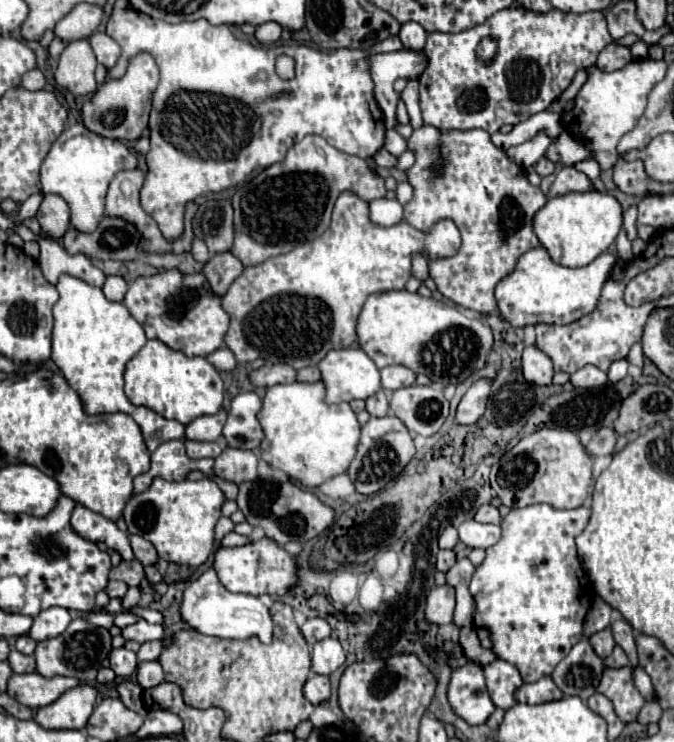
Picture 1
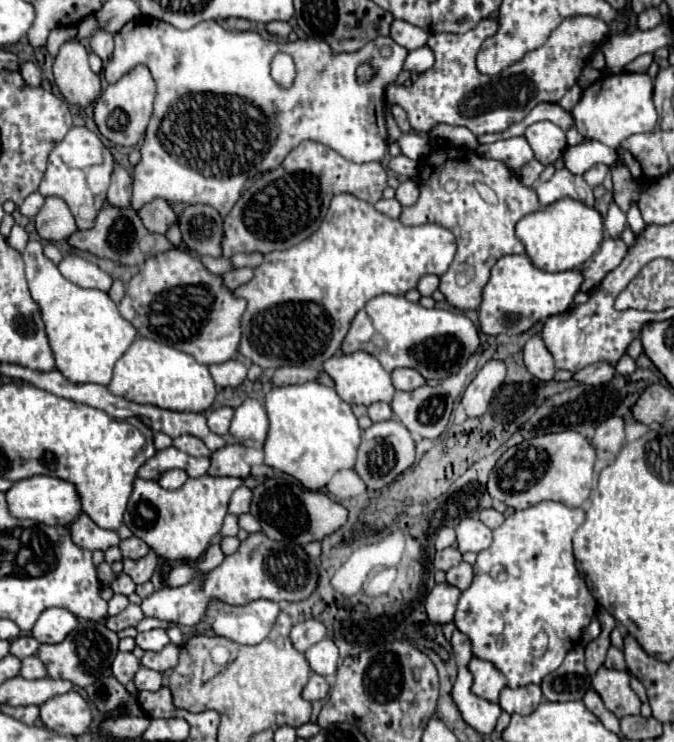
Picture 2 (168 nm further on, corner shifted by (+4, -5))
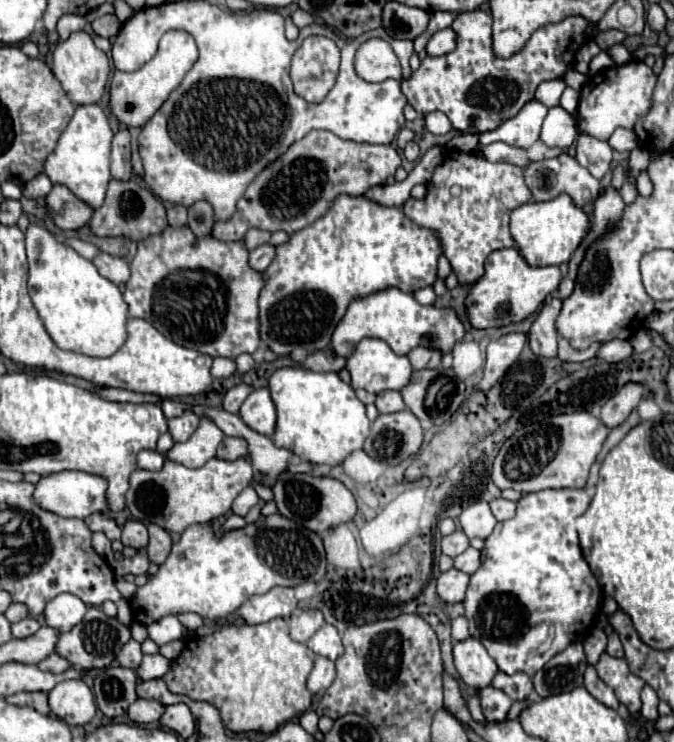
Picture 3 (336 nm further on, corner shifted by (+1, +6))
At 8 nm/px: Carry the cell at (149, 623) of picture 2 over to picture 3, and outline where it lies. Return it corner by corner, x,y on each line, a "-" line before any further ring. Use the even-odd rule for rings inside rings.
178,613
176,617
178,617
178,621
180,621
182,625
186,625
188,629
200,629
200,627
202,627
202,617
196,615
196,613

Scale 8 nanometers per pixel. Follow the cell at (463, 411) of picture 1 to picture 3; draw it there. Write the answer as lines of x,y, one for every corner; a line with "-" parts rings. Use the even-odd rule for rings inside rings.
508,333
496,341
490,341
484,377
476,385
476,389
490,391
500,381
500,377
508,371
508,367
516,361
524,343
526,343
526,335
522,335
522,333

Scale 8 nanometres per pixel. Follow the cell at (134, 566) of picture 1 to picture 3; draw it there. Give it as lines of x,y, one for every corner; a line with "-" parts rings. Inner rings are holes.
148,523
148,533
150,533
150,541
148,541
148,547
146,547
146,555
148,555
150,563
160,565
166,559
166,555
170,553
172,537
170,537
168,531
160,529
154,523

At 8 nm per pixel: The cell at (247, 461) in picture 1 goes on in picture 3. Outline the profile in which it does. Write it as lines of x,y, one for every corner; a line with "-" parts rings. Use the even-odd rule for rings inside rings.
224,437
224,441
218,447
218,453
216,453
218,459
226,459
226,461
236,461
246,455
248,455
248,445
240,437

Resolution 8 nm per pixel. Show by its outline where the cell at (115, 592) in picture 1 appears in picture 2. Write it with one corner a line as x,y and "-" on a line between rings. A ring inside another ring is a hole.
119,574
119,576
115,578
115,582
111,584
111,588
113,588
115,594
125,594
125,596
129,596
129,594
135,592
133,580
131,580
129,576
125,576
125,574

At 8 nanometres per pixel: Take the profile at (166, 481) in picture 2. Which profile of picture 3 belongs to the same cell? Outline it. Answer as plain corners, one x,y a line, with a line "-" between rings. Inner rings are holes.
140,451
138,453
138,467
150,469
150,471
160,471
164,467
164,455
156,453
156,451

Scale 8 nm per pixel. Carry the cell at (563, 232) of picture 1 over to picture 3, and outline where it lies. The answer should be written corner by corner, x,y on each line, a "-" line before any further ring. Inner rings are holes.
562,193
556,199
532,201
514,209
510,217
510,231
522,257
530,265
562,265
570,261
576,247
588,235
590,215
574,205
574,201
566,193

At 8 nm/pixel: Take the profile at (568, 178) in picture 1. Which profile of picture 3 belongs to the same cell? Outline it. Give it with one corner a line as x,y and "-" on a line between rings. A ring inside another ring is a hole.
562,153
554,159
544,159
544,161
536,161
536,163
528,165
524,171
524,177
526,177
526,185
530,187
536,201
548,201
548,199
558,197
560,193
568,193
578,207
584,207
586,203
596,201
596,197
600,195
600,181
596,177
592,177
588,173
588,169
584,169
568,153

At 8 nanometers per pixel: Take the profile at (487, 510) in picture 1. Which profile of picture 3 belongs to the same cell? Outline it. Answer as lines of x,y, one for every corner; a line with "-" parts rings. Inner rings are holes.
500,497
500,499
492,499
492,501
490,501
490,509
492,509
492,513
494,513
494,517
496,517
498,521
504,521
504,519
514,517
516,503
506,501
506,499

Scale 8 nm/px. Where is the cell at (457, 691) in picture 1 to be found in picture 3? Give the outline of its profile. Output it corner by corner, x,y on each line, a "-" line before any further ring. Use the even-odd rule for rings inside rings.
488,685
488,687
480,689
478,695
480,695
480,705
482,705
482,713
484,713
486,721
504,721
506,719
512,699
504,691

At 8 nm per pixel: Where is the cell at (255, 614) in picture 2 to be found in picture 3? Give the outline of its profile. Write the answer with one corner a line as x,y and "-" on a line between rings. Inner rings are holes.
270,589
268,593
252,595
238,609
238,617
242,617
248,625
260,625
276,617
290,617
294,611
296,611
294,589

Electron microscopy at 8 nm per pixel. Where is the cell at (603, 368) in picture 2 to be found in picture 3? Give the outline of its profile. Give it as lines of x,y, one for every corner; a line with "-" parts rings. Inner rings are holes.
608,341
596,353
596,357
606,363
620,363
630,355
632,355
632,347
628,341

